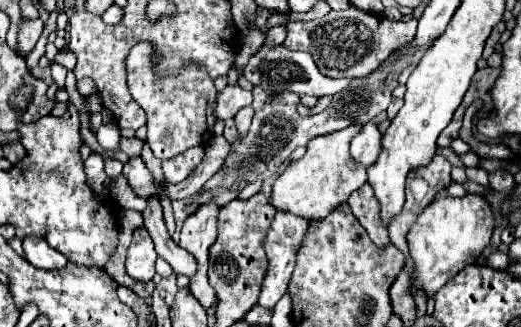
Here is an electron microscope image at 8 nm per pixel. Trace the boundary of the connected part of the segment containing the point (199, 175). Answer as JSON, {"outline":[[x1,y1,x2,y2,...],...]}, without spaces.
{"outline":[[213,134,211,140,205,144,205,156,203,156,203,162,183,180,179,182,177,186,175,184,167,184,167,196,171,200,177,200,177,198,189,198,193,196,197,190,201,190,201,186,221,168,223,160,227,158,231,150,231,144,225,140,225,136,217,136]]}

